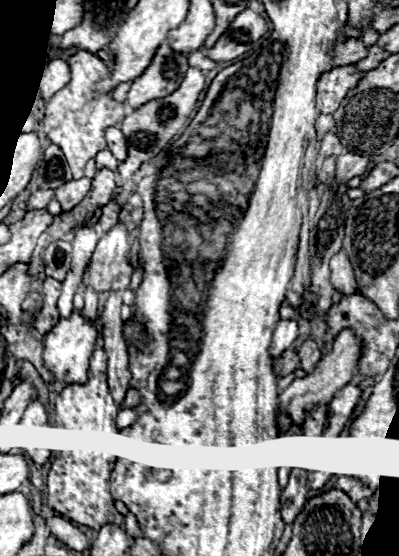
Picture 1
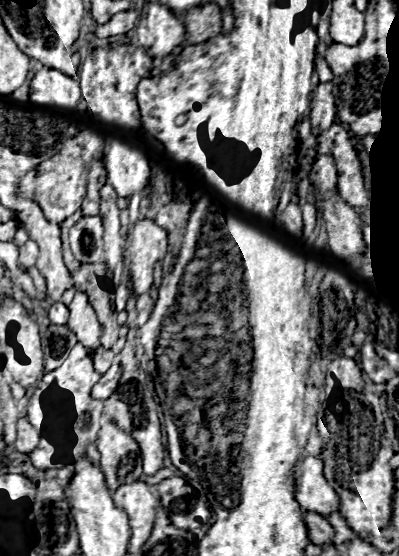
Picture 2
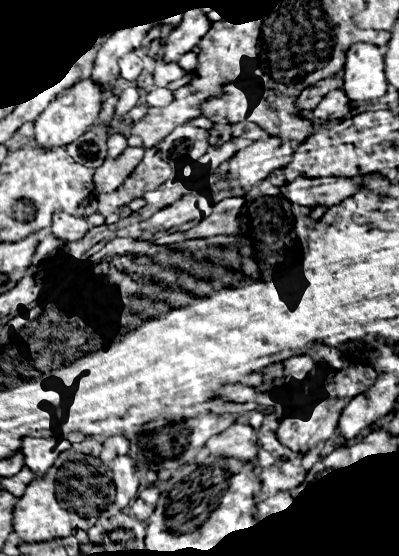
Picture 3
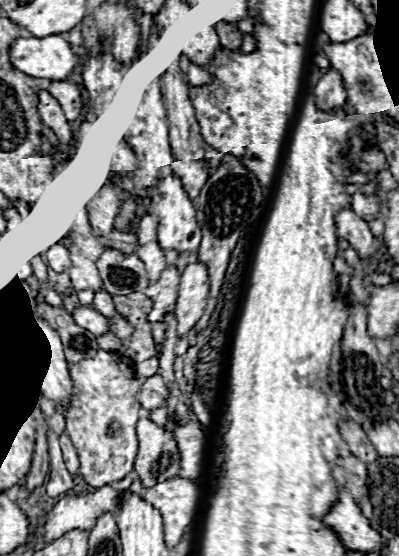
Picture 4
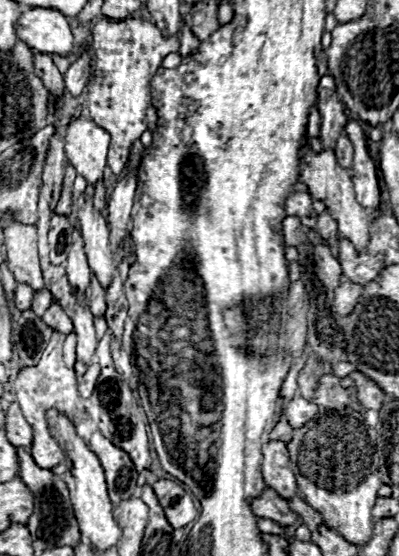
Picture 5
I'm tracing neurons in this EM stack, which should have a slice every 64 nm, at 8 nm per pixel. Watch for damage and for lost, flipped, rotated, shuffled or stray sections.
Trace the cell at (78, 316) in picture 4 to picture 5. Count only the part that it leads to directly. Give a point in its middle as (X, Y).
(25, 295)

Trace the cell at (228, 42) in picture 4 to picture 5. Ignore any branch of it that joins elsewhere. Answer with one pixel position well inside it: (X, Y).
(203, 19)

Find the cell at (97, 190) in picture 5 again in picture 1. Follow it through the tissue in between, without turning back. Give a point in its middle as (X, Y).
(92, 300)

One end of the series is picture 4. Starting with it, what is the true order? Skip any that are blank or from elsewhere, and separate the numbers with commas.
4, 3, 2, 1, 5

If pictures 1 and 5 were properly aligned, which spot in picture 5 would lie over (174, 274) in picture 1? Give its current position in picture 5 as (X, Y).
(167, 268)

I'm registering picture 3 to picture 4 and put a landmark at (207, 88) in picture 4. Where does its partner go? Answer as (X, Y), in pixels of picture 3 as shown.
(373, 210)

